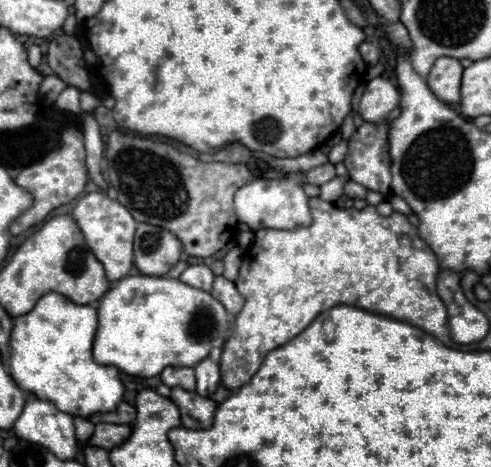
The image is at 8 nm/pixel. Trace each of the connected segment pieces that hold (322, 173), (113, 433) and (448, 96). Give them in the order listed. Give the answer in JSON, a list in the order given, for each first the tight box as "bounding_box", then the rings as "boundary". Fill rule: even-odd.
[{"bounding_box":[306,162,336,186],"boundary":[[[328,162],[326,166],[316,166],[316,168],[312,168],[312,170],[306,174],[308,184],[316,184],[316,186],[322,186],[324,182],[332,180],[334,176],[336,176],[336,172],[334,172],[334,164],[332,164],[332,162]]]},{"bounding_box":[90,422,130,448],"boundary":[[[100,422],[96,424],[96,432],[94,436],[90,438],[90,444],[94,446],[100,446],[100,448],[116,448],[118,444],[122,444],[124,440],[130,438],[130,424],[106,424],[106,422]]]},{"bounding_box":[428,58,462,104],"boundary":[[[438,58],[428,74],[428,88],[446,104],[458,104],[460,100],[460,78],[462,64],[456,58]]]}]

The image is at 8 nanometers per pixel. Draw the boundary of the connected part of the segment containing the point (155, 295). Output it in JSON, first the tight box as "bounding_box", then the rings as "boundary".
{"bounding_box":[94,276,228,378],"boundary":[[[126,276],[116,288],[100,300],[98,308],[98,332],[94,338],[94,360],[104,366],[116,366],[118,370],[152,378],[158,376],[166,366],[196,366],[202,362],[210,348],[224,346],[228,338],[228,314],[226,308],[214,300],[212,294],[182,284],[178,278],[168,276]]]}

